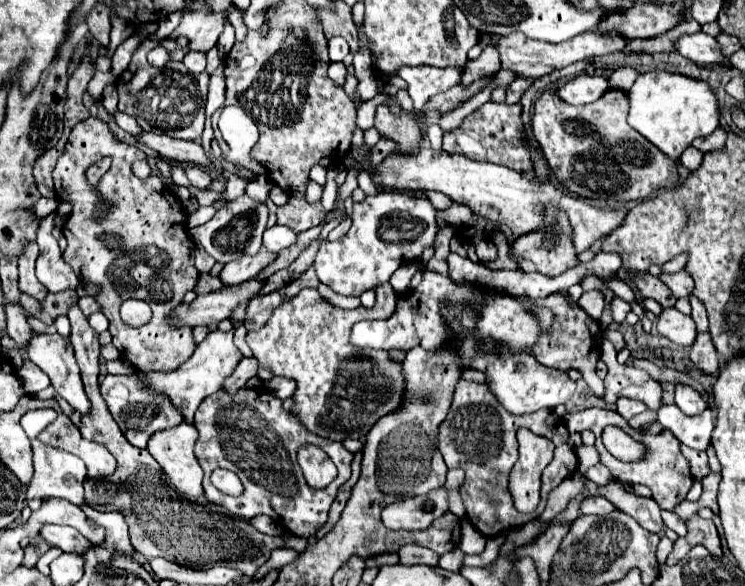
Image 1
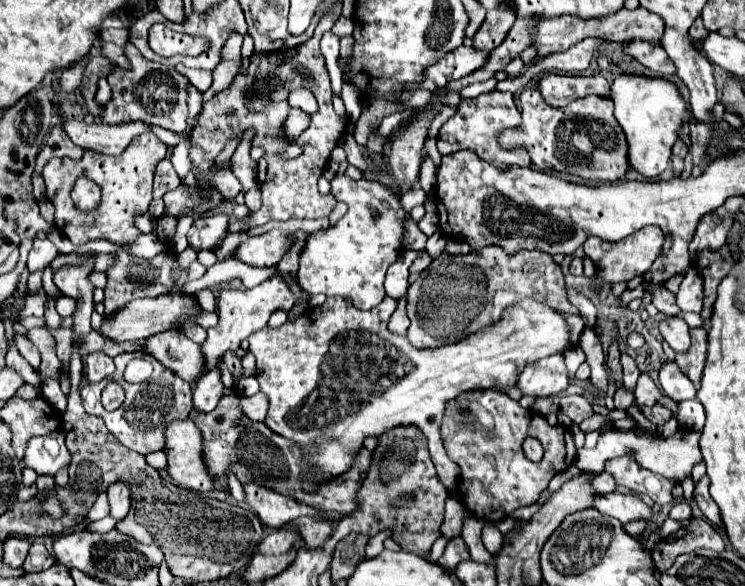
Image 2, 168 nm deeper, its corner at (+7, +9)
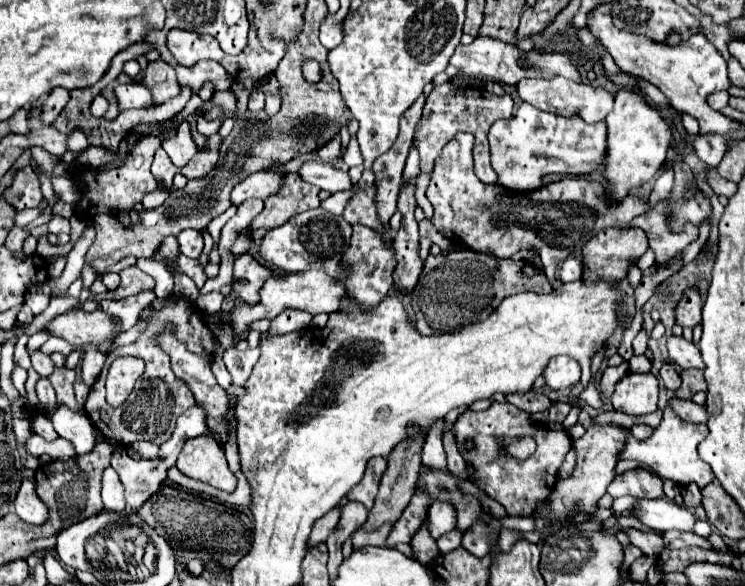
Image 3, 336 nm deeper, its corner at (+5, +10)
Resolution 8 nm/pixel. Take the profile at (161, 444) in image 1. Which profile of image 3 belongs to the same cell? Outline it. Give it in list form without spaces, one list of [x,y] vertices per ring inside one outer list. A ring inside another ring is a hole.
[[[210,434],[196,436],[196,440],[186,440],[176,460],[176,468],[188,478],[200,480],[214,488],[226,492],[236,490],[236,476],[228,470],[224,452]]]

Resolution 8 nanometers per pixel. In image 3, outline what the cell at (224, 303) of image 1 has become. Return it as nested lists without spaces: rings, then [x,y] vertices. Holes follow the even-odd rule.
[[[96,308],[94,312],[70,310],[52,320],[46,328],[72,346],[80,346],[86,342],[102,344],[110,340],[116,332],[120,332],[120,320],[108,316],[102,308]]]

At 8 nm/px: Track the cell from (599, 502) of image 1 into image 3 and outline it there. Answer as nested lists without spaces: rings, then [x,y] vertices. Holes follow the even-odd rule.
[[[636,500],[636,504],[630,508],[630,514],[640,520],[644,526],[652,530],[694,530],[694,514],[686,508],[676,506],[672,500]]]

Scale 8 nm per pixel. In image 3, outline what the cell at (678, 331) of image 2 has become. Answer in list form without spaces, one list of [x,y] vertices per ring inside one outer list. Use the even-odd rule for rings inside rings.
[[[668,336],[666,340],[670,360],[674,360],[680,368],[704,368],[704,362],[700,358],[700,350],[696,344],[688,342],[684,336]]]

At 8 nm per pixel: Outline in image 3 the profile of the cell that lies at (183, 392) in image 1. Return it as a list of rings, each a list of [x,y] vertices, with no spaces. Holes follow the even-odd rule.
[[[308,270],[308,272],[294,272],[294,274],[280,274],[278,278],[266,280],[266,284],[260,288],[260,300],[256,304],[248,304],[248,302],[236,302],[232,306],[232,310],[228,312],[230,322],[234,324],[234,334],[236,336],[246,336],[250,330],[250,324],[254,320],[260,318],[276,318],[284,308],[300,308],[304,312],[310,314],[320,314],[320,312],[336,312],[340,298],[344,296],[344,288],[342,284],[338,284],[336,280],[332,280],[330,276],[326,276],[320,270]]]

